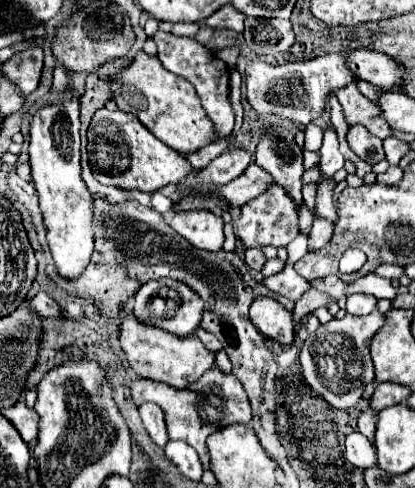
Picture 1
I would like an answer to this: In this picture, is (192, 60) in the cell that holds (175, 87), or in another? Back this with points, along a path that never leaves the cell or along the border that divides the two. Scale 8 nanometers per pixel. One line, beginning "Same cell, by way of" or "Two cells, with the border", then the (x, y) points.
Two cells, with the border (156, 55), (169, 72), (183, 77), (193, 85), (201, 101), (201, 106), (203, 106), (209, 120), (213, 123), (216, 139)

